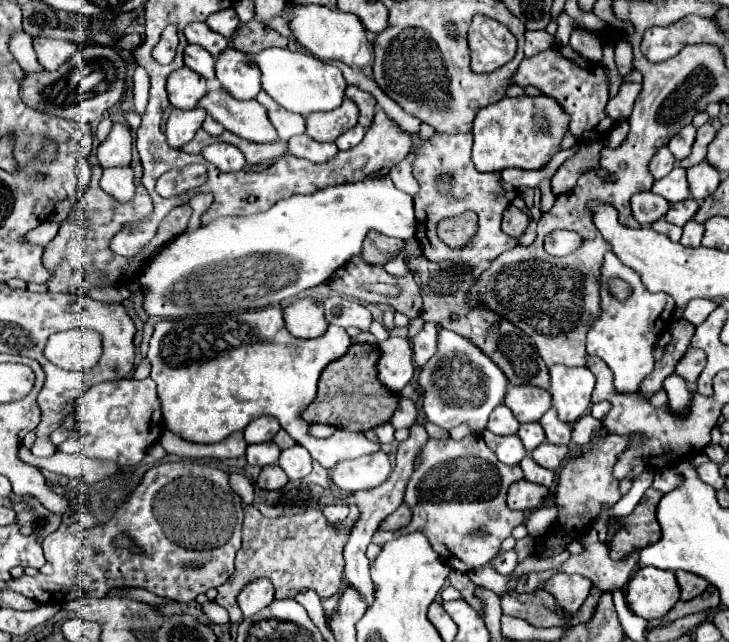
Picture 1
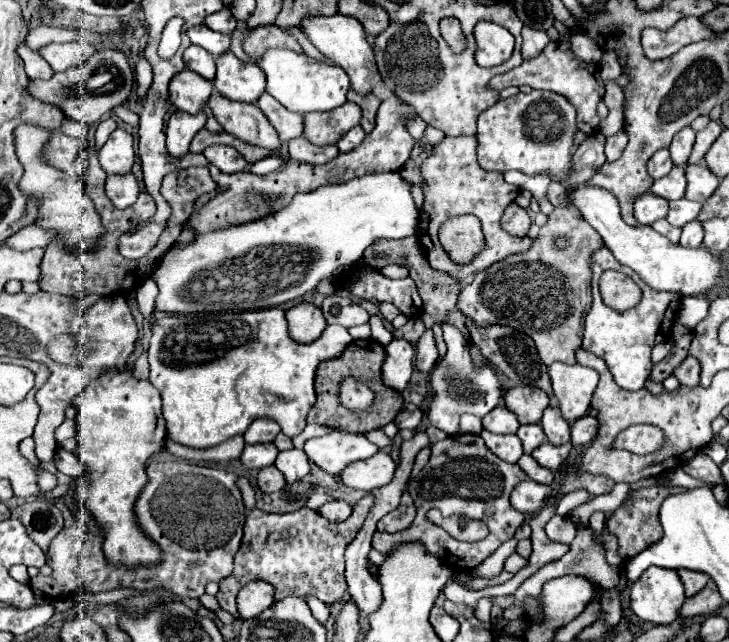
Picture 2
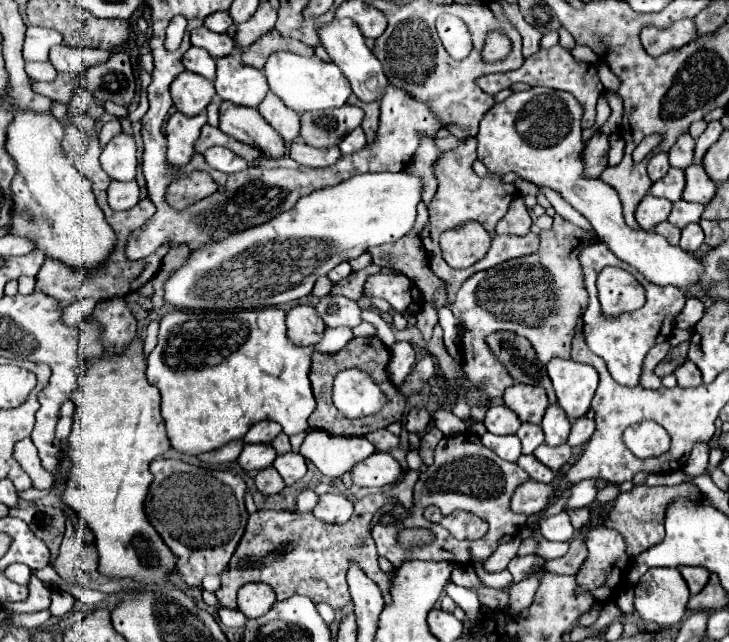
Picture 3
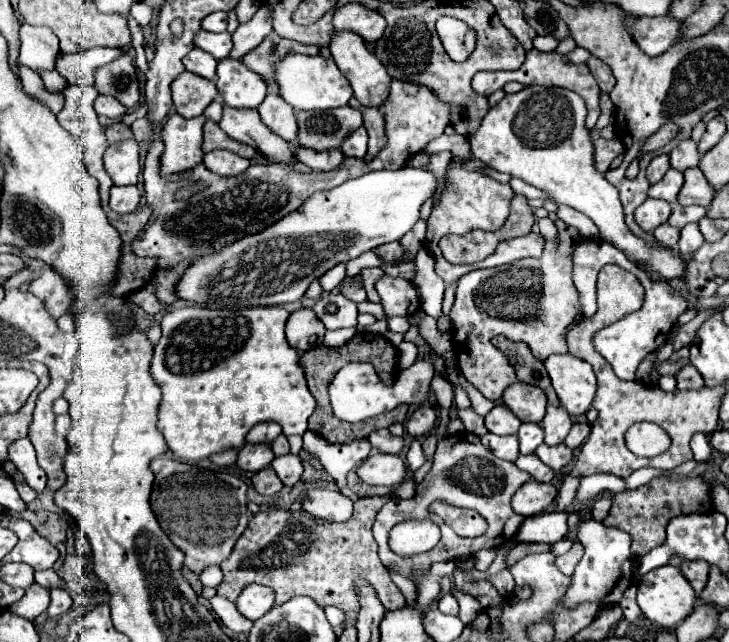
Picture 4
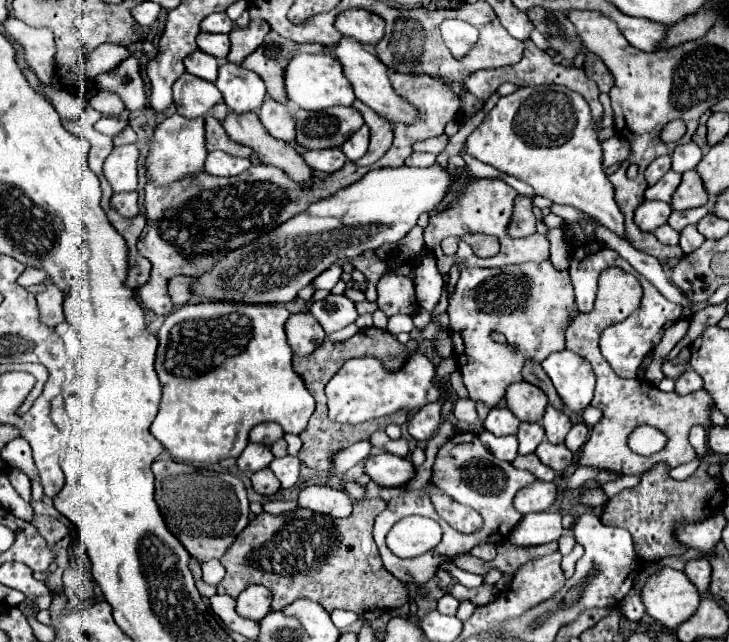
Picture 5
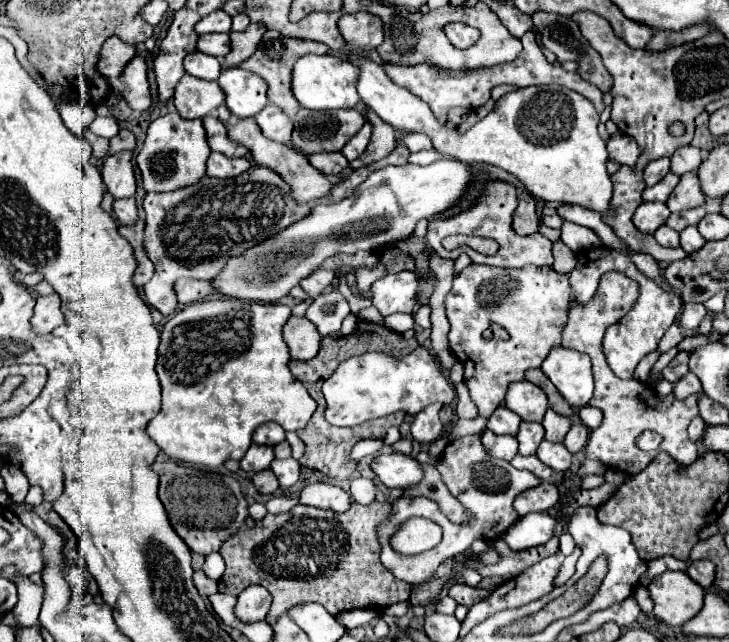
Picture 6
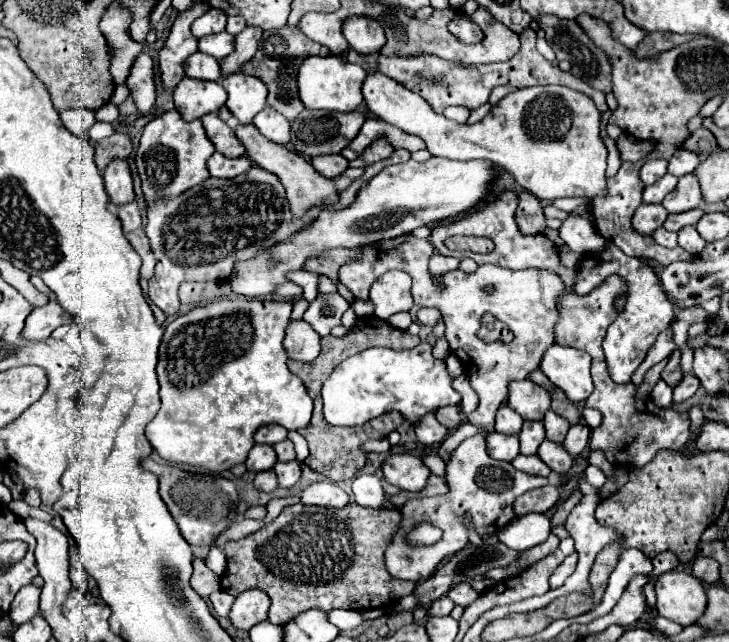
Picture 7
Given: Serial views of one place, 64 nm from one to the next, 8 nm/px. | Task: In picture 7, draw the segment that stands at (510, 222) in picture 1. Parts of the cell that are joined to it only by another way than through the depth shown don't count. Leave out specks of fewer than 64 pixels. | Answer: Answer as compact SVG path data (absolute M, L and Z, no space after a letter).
M520 192L520 204L516 210L516 224L522 234L540 234L546 228L546 218L542 214L540 200L530 192Z

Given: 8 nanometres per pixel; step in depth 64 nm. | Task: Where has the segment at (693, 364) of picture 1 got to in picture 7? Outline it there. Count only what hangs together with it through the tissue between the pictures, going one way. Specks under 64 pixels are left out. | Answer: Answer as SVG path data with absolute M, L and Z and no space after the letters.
M686 374L682 378L682 382L674 388L674 402L684 402L684 400L692 398L698 388L700 388L700 380L694 374Z

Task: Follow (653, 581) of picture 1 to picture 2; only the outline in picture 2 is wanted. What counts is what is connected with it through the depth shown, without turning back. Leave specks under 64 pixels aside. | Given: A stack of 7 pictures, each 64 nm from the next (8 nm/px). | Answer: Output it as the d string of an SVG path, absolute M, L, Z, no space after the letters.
M650 566L630 584L630 610L652 624L670 624L686 600L684 586L676 570Z

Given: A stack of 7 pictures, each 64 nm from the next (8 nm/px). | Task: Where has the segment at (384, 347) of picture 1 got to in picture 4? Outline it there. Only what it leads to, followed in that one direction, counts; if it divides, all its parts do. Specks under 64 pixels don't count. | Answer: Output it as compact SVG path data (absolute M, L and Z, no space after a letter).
M402 342L400 346L396 346L398 350L398 370L404 370L404 368L410 368L414 362L416 362L416 356L418 356L418 348L412 344L412 342Z

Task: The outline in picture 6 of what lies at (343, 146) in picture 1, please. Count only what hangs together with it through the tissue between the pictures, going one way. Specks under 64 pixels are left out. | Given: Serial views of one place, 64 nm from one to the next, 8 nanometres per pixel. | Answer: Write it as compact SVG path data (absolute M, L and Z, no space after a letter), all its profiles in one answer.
M366 122L366 124L360 128L360 132L346 142L346 146L342 148L342 154L344 154L348 160L356 160L356 158L366 150L368 140L370 140L370 132L372 132L372 128L370 128L370 124Z

